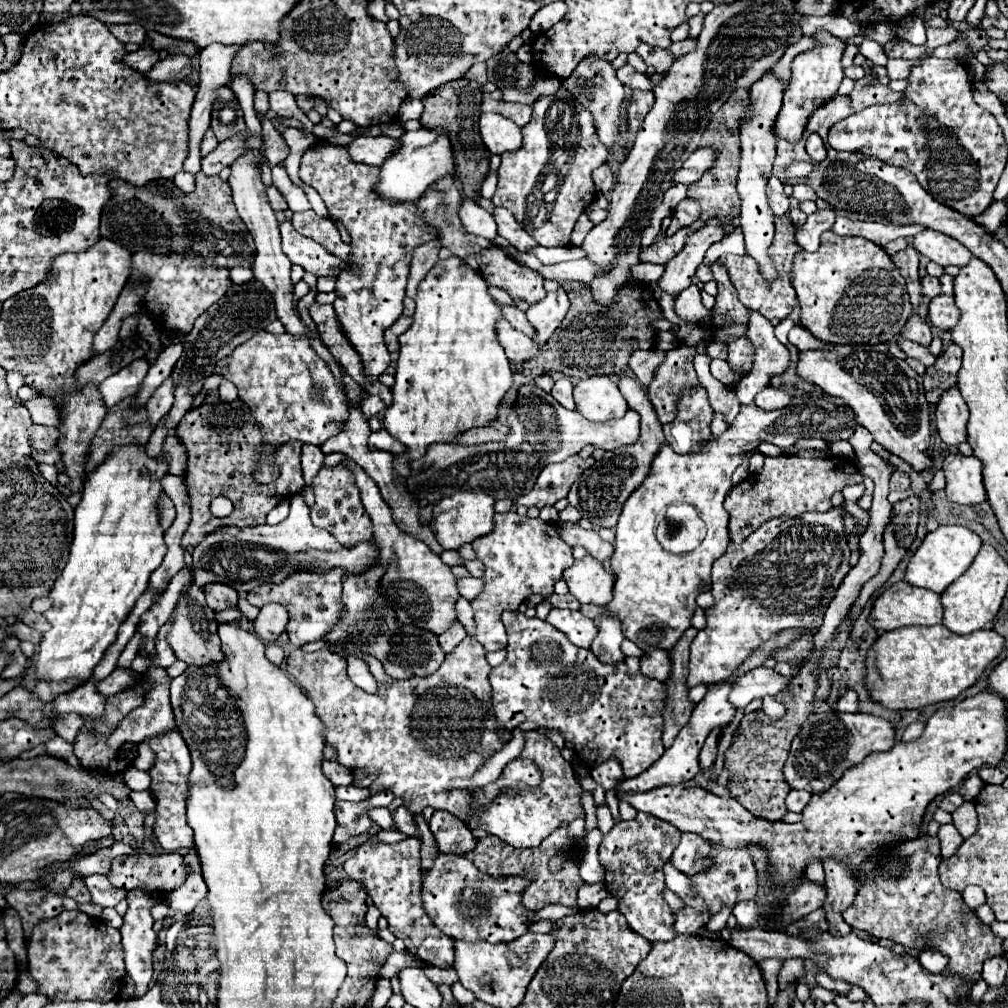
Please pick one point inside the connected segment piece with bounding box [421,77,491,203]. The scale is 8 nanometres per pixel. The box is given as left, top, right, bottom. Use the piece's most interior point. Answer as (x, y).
(455, 106)

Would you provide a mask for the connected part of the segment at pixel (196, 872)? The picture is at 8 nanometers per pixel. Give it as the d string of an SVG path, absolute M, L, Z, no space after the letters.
M189 849L185 853L185 863L189 863L189 875L185 877L185 883L177 887L177 891L171 891L167 895L169 907L175 911L181 911L183 915L191 913L195 905L207 895L207 885L201 875L201 861L195 849Z

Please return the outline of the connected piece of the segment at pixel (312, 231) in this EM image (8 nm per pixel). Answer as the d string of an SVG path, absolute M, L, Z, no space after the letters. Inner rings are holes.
M309 209L309 211L303 211L303 213L295 213L291 223L293 223L295 231L299 231L305 237L315 239L323 247L327 247L333 255L337 255L339 259L345 259L345 261L351 259L351 245L341 241L339 231L337 231L337 227L331 219L317 217L315 211Z

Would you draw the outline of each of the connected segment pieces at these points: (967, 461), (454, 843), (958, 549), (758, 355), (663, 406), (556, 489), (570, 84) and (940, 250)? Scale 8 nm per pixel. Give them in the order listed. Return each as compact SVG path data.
M949 453L943 461L943 473L947 479L947 499L959 505L979 505L987 499L981 461L977 457L965 457L961 453Z
M435 811L429 827L437 841L439 853L465 855L477 845L477 839L467 829L467 825L461 823L461 819L457 819L455 815L449 815L449 811Z
M941 525L933 533L927 533L923 543L911 557L903 581L935 593L943 593L957 577L961 577L967 571L967 567L973 563L979 549L981 549L981 539L967 527Z
M751 311L747 337L753 343L753 371L735 385L735 395L741 403L751 403L755 395L769 385L773 375L789 369L789 351L773 333L773 325L761 313Z
M707 343L695 347L675 347L667 351L665 363L657 369L647 395L659 415L661 423L669 423L677 415L677 399L681 397L683 387L699 387L697 373L693 369L693 359L689 355L707 353Z
M573 455L569 459L565 459L563 463L551 463L547 465L535 487L525 495L519 497L519 501L515 501L517 505L525 505L525 507L545 507L545 505L555 505L559 499L567 497L569 487L575 483L575 479L589 467L593 467L593 459L581 459L579 455Z
M587 57L583 63L579 63L575 73L563 83L569 91L573 91L577 103L581 103L585 109L589 109L595 115L595 127L597 127L599 139L605 145L611 145L619 135L619 123L621 123L621 111L623 111L621 107L625 105L625 87L617 79L611 63L605 63L603 59Z
M927 229L927 231L919 233L913 239L913 247L921 255L929 257L931 261L935 261L935 263L939 263L943 267L947 267L947 265L963 267L973 257L973 253L965 245L961 245L953 237L943 235L939 231L933 231L933 229Z

